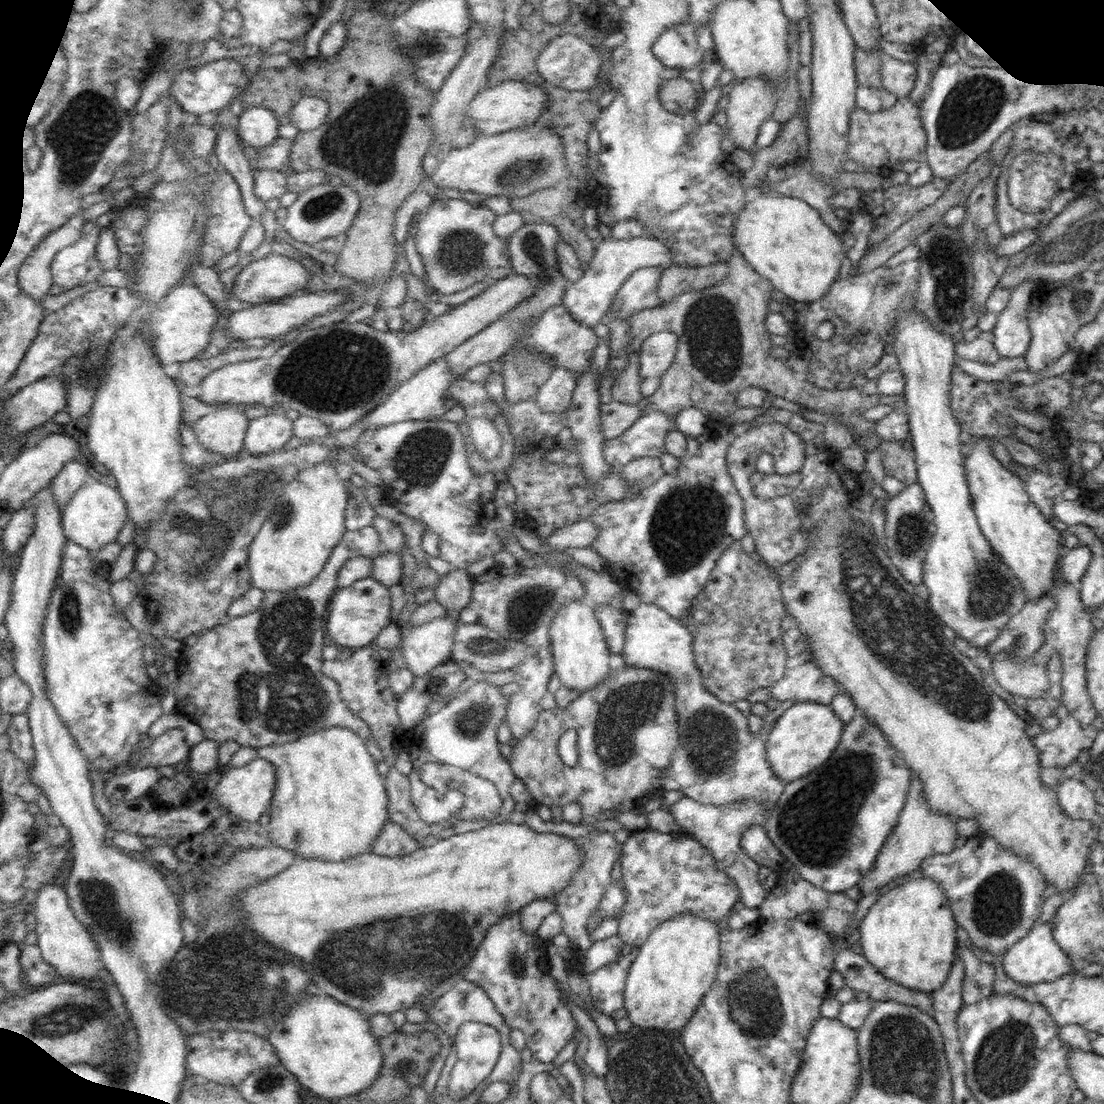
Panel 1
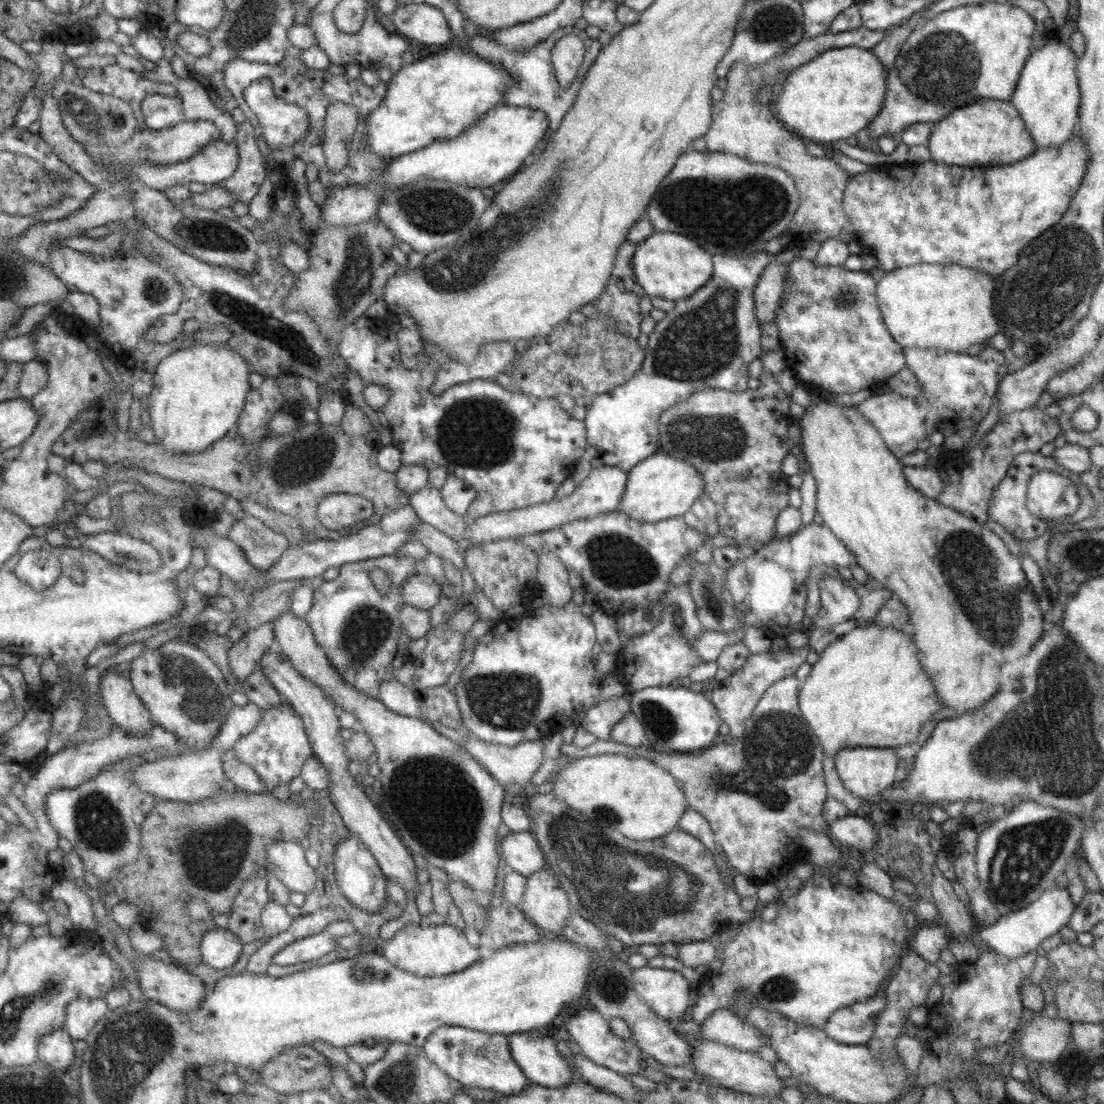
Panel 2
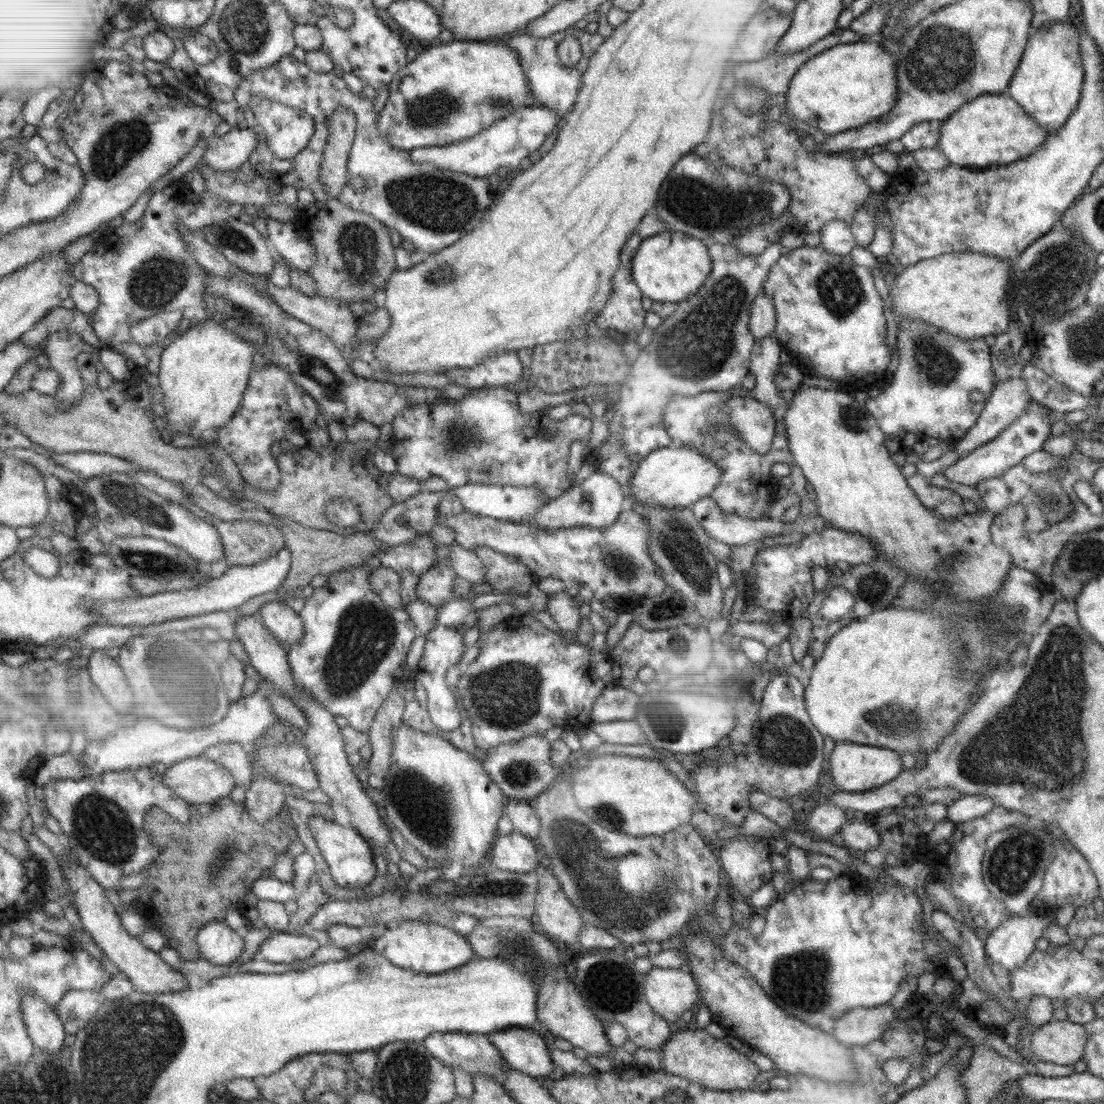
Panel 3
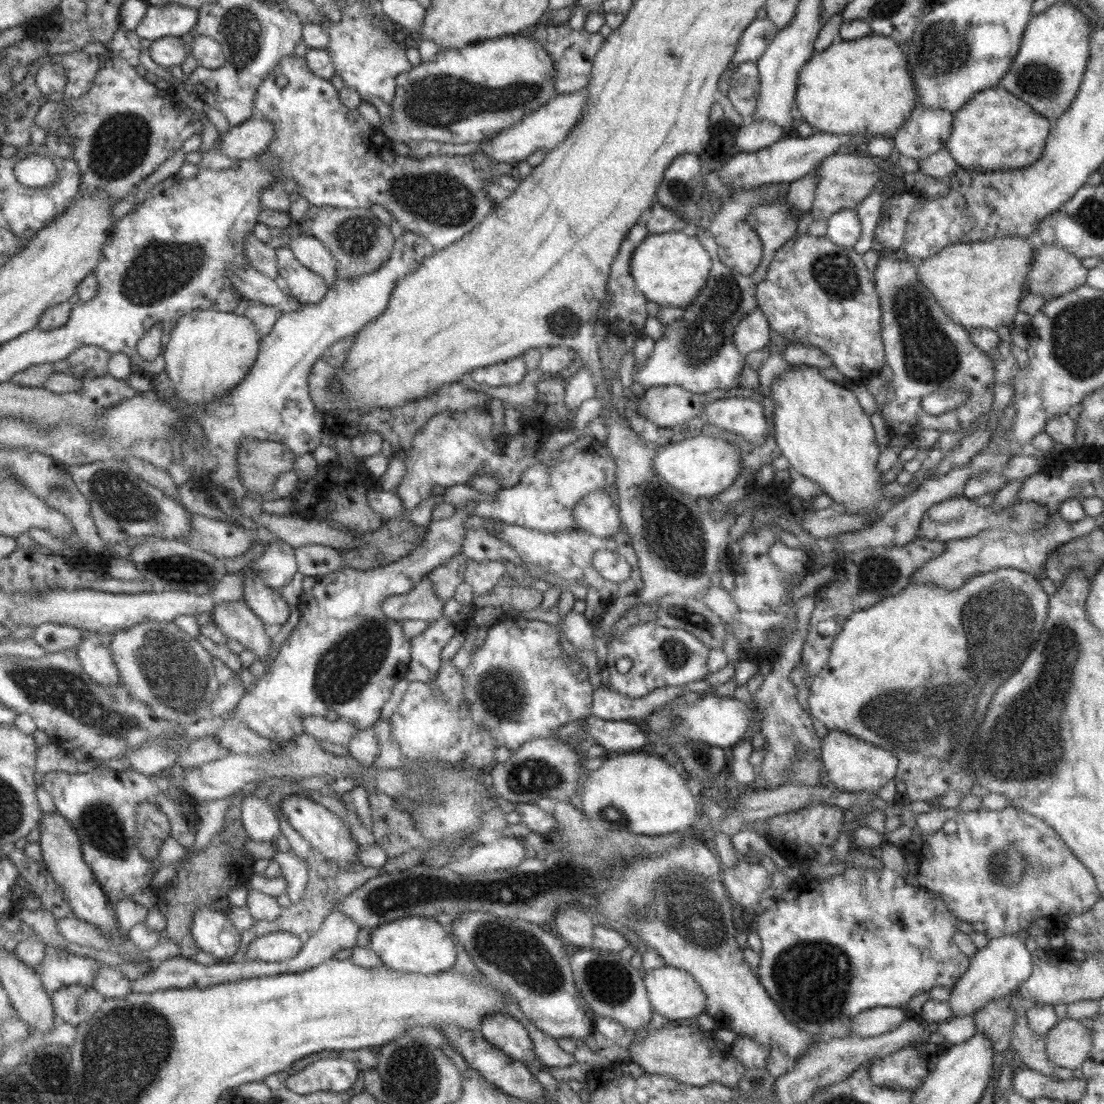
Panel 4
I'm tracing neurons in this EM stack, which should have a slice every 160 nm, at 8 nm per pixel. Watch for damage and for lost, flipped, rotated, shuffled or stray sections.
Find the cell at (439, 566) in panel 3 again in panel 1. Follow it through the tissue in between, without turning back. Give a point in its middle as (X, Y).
(555, 396)

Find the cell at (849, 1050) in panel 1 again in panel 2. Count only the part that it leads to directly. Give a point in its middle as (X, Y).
(987, 134)

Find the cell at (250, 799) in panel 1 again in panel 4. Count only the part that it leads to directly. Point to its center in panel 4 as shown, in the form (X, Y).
(853, 766)

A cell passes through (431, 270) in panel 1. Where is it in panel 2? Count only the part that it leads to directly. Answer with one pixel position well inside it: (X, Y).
(276, 750)

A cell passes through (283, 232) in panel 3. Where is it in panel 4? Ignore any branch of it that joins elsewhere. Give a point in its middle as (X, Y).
(312, 254)

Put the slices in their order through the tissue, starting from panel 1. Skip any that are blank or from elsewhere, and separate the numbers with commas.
1, 2, 3, 4

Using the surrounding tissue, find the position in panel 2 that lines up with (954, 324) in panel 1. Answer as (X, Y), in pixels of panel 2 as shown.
(214, 224)

